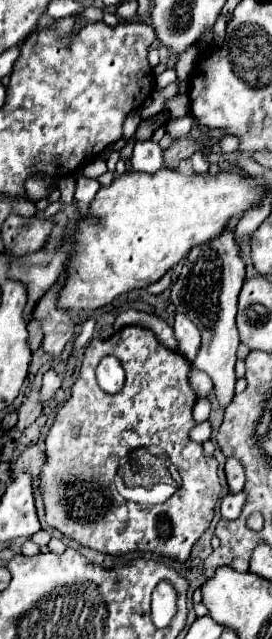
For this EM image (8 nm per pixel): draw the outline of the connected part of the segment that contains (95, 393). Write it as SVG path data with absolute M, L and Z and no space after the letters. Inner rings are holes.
M128 325L116 331L112 337L100 341L92 339L84 347L84 359L80 367L80 377L72 387L70 399L58 407L56 419L46 433L46 463L40 469L40 491L46 505L46 523L58 529L62 535L102 553L110 555L124 555L128 551L152 551L164 557L176 557L178 561L186 561L194 541L202 537L202 533L210 527L214 517L214 505L218 501L220 483L218 483L218 461L214 457L206 457L202 453L202 445L190 439L190 429L196 425L192 417L192 407L196 403L196 393L188 381L190 363L178 351L170 351L162 347L154 333ZM114 355L122 363L126 371L124 389L116 395L108 395L96 383L96 365L102 357ZM78 429L78 435L72 431ZM134 449L148 449L154 453L164 453L178 467L182 483L178 491L164 503L158 505L140 505L126 501L116 491L114 477L118 471L118 461L130 455Z

